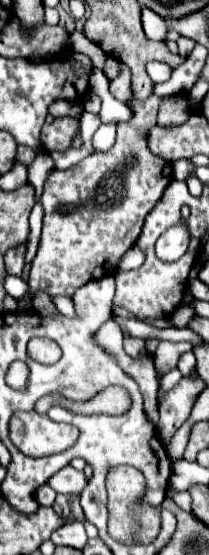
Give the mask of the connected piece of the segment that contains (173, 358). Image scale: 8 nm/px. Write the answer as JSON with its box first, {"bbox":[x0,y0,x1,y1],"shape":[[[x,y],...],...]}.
{"bbox":[154,341,192,377],"shape":[[[160,341],[156,353],[154,353],[154,365],[156,365],[156,373],[158,377],[166,375],[168,371],[172,371],[180,359],[182,353],[190,351],[192,345],[190,343],[172,343],[172,341]]]}

